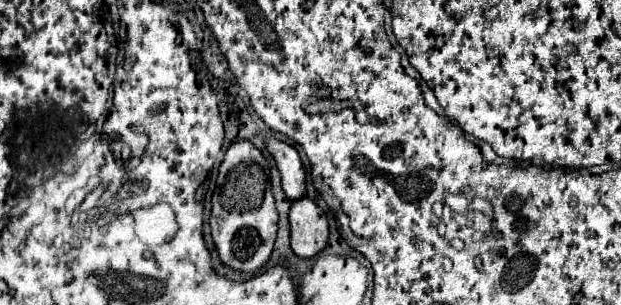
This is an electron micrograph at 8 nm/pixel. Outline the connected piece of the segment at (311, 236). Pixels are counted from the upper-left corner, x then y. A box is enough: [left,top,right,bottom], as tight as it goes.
[291,197,329,257]

